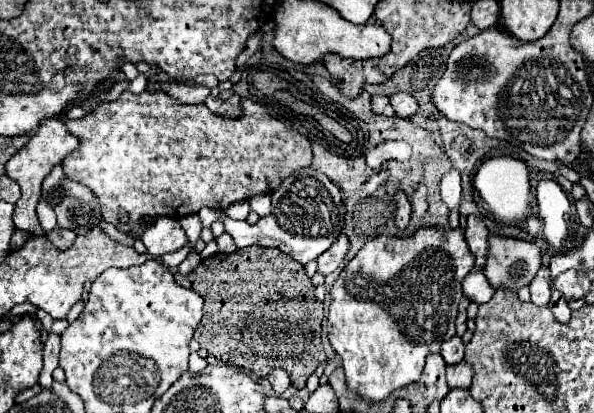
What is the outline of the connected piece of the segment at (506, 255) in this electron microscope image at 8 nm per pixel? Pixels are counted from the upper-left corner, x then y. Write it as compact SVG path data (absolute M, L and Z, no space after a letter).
M495 233L489 235L487 265L483 273L495 289L507 287L517 291L519 287L529 285L539 267L541 251L535 243Z

